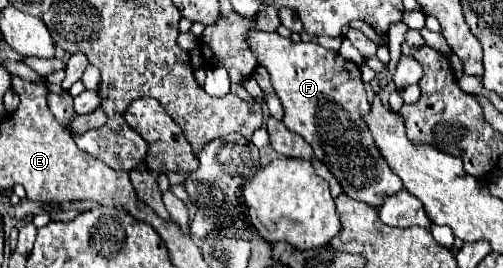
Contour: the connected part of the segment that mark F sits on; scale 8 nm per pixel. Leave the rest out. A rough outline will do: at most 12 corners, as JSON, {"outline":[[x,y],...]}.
{"outline":[[250,30],[288,130],[350,198],[402,182],[362,114],[360,68],[316,42]]}

